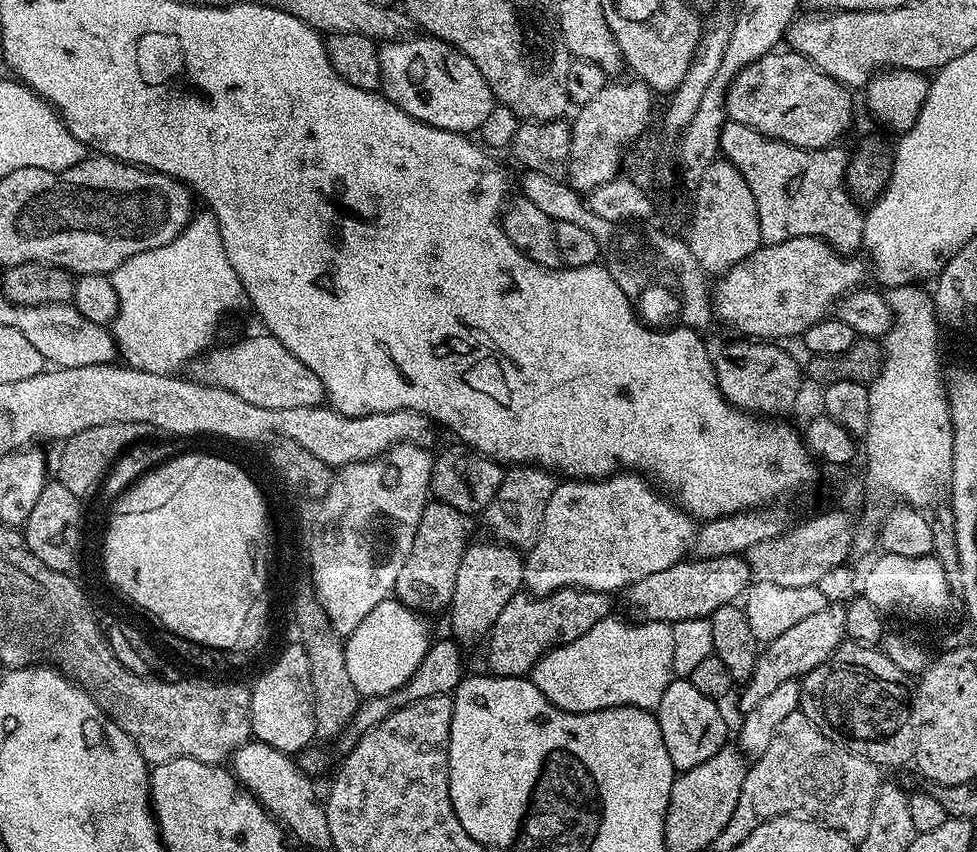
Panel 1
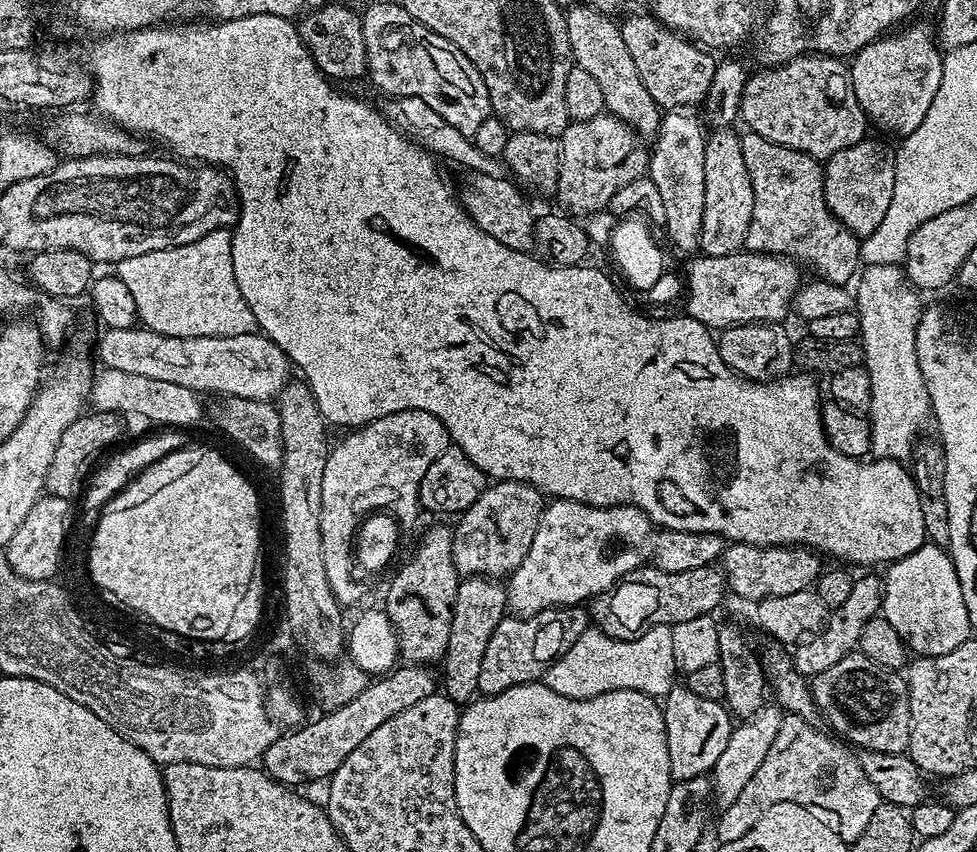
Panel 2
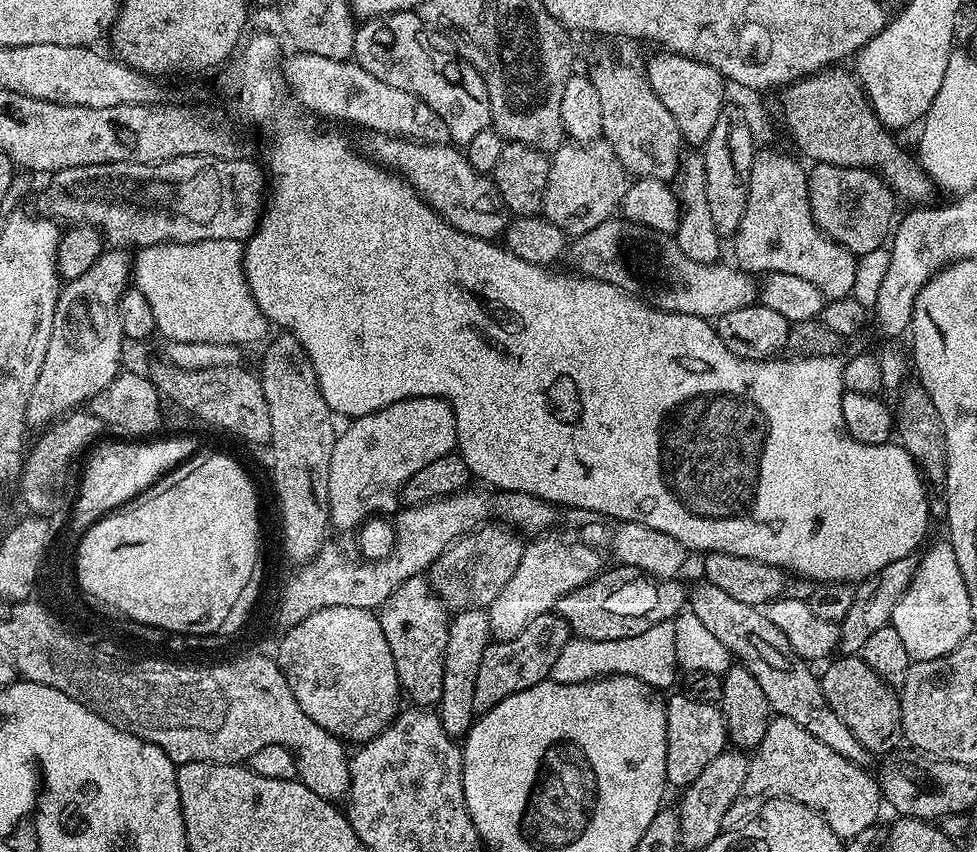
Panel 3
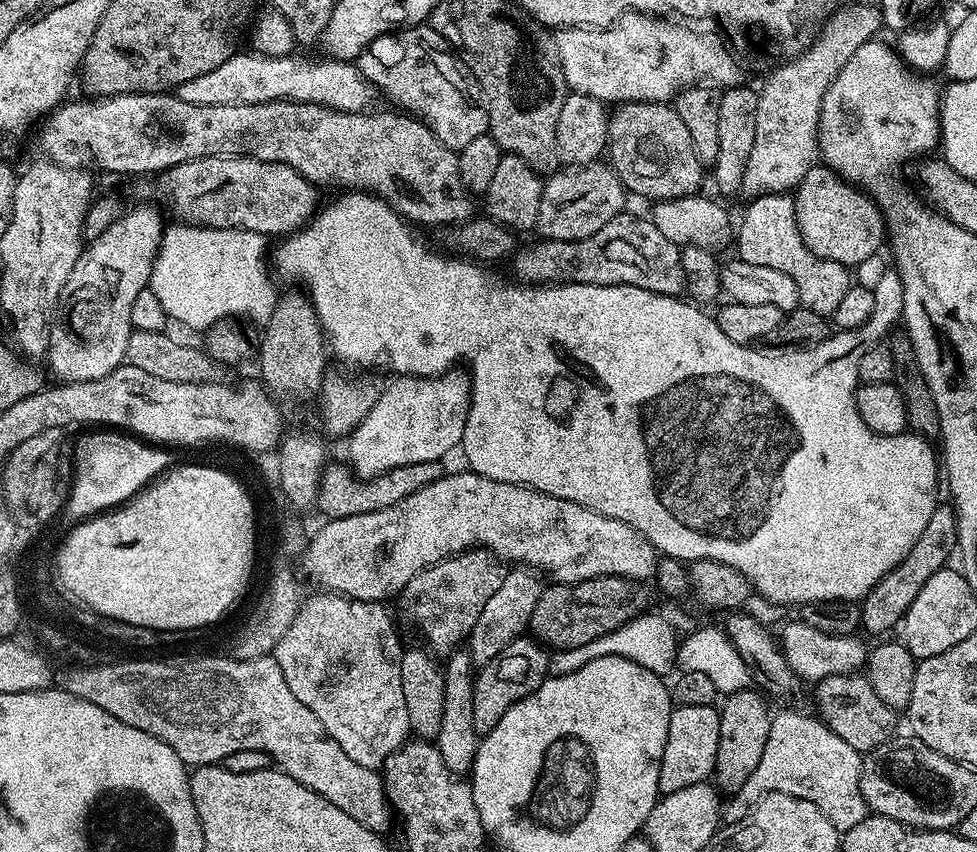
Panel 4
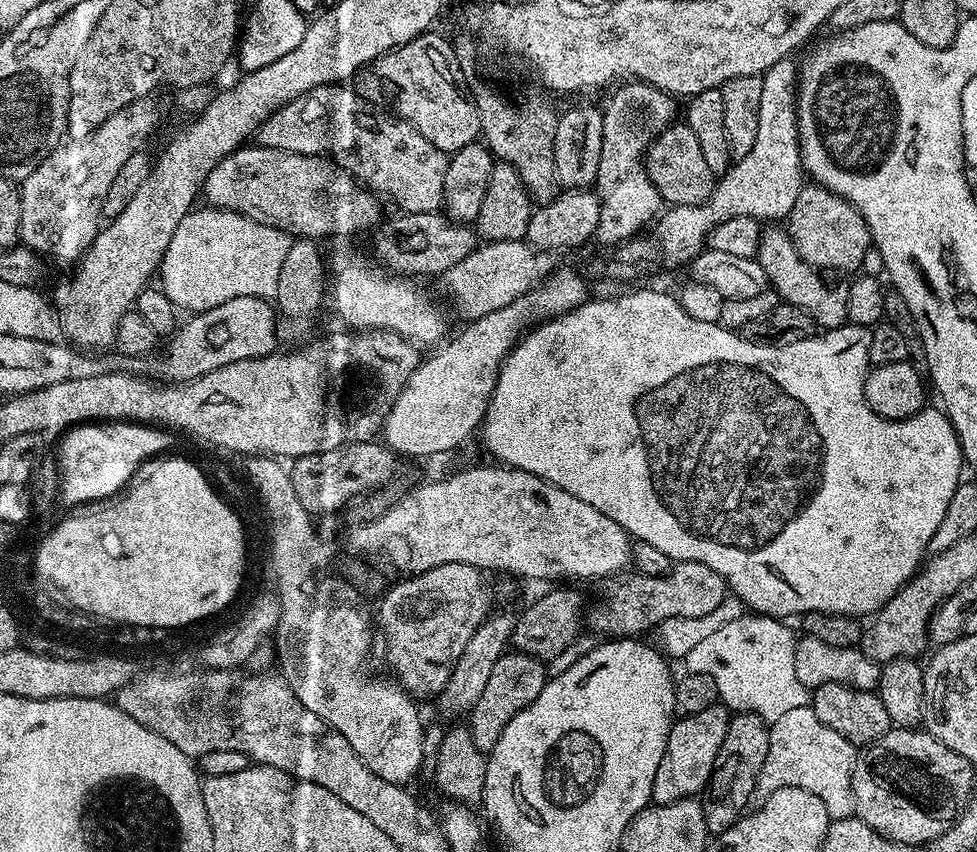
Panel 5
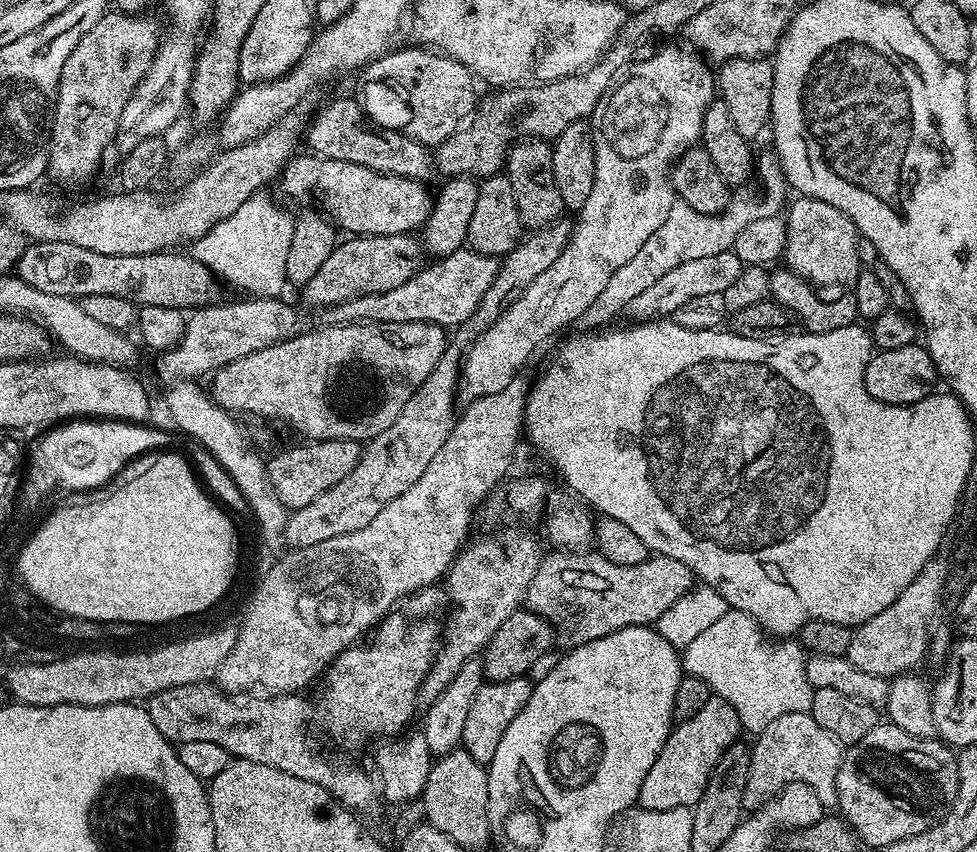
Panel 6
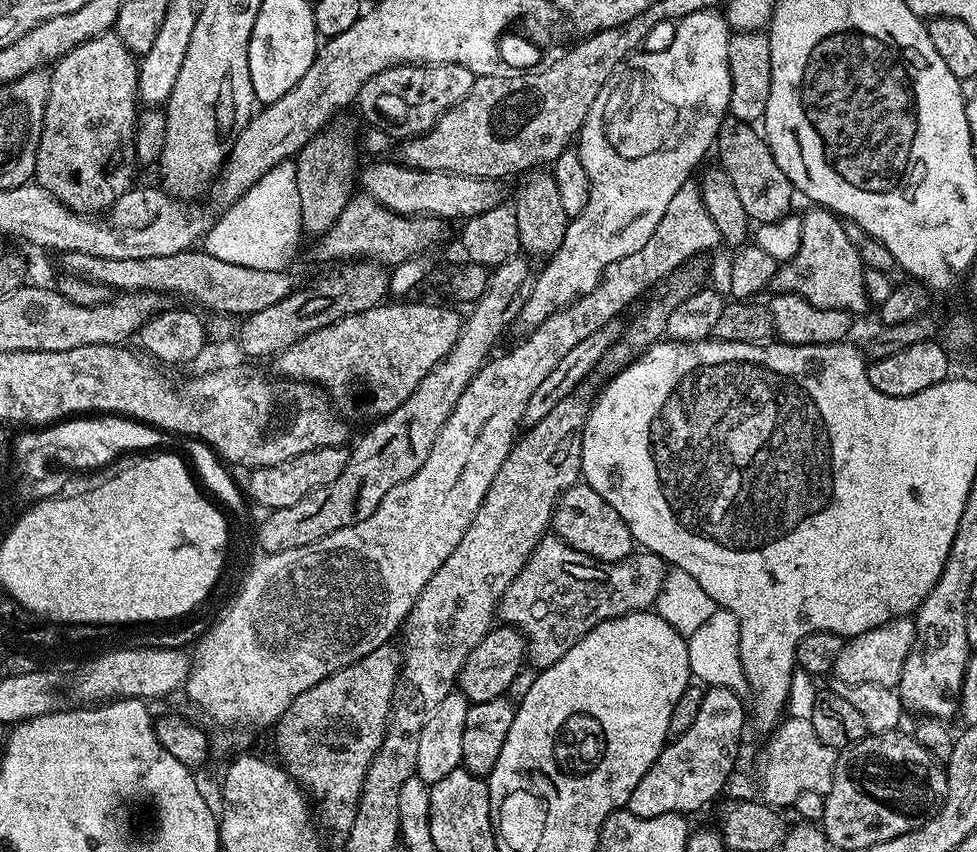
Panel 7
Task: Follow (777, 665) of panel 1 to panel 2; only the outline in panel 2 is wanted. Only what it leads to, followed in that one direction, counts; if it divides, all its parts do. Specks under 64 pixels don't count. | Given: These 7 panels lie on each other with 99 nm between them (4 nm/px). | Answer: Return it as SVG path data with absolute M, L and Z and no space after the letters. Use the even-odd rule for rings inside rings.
M859 576L854 579L854 590L842 602L840 608L831 609L828 613L828 621L819 632L807 637L803 642L795 645L791 653L792 661L798 671L806 678L822 674L822 670L830 670L837 662L842 662L851 652L857 651L862 638L862 630L866 630L866 622L870 622L881 611L884 590L881 577Z

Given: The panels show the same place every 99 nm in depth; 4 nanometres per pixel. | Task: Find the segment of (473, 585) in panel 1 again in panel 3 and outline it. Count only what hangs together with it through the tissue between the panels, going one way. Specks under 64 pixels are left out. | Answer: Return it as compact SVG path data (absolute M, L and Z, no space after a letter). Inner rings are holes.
M466 608L457 611L451 617L446 638L446 662L442 674L442 698L438 705L440 721L453 738L463 738L472 729L473 720L477 719L474 710L474 685L478 678L478 666L482 666L482 658L488 645L493 643L490 630L490 618L482 608Z

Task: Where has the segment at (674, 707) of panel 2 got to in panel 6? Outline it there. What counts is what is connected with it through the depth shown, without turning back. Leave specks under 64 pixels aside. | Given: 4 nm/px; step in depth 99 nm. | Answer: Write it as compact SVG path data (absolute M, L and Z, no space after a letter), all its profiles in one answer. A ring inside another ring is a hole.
M715 698L708 700L694 718L679 721L666 738L666 746L654 758L654 766L650 766L650 774L646 774L646 782L642 782L639 807L646 810L678 810L692 808L702 798L702 790L706 790L706 782L710 782L710 774L722 758L724 751L741 739L742 729L738 722L738 714L734 714L734 706L725 700Z

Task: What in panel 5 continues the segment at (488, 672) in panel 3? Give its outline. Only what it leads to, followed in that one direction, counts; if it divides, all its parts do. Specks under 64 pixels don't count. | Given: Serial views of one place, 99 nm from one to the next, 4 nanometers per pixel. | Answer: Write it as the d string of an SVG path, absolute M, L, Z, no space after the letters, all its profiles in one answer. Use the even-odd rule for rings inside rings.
M505 651L504 656L498 658L494 665L478 702L474 702L472 711L466 716L466 726L470 730L470 738L474 738L474 746L478 746L478 750L485 754L491 752L494 742L502 738L502 730L510 726L510 718L526 710L526 706L530 706L530 702L534 702L534 698L542 694L544 684L549 678L545 661L527 656L525 652Z

